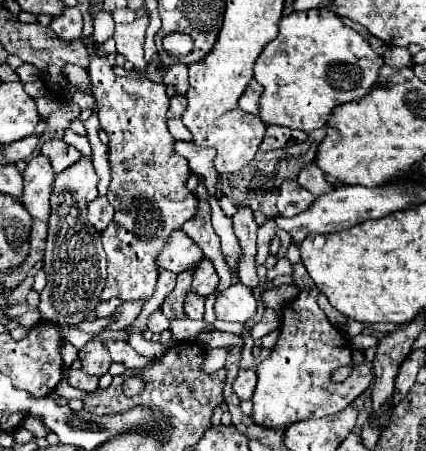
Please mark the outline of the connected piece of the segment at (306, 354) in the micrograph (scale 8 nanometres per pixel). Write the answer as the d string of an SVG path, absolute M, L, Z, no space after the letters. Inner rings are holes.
M318 289L300 291L300 295L284 307L280 339L276 341L272 355L256 365L258 385L252 397L252 419L262 427L286 429L296 421L334 415L348 407L372 383L370 367L352 361L348 341L318 307L316 295ZM342 365L352 365L352 375L344 383L334 383L330 375Z

